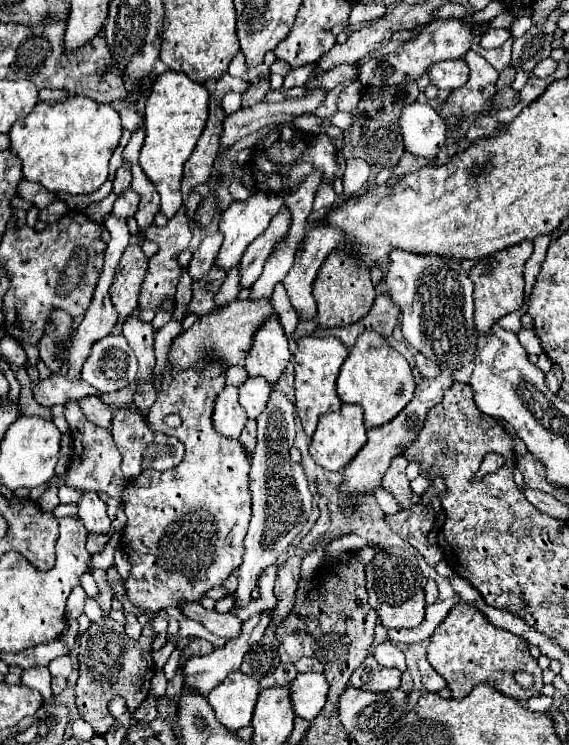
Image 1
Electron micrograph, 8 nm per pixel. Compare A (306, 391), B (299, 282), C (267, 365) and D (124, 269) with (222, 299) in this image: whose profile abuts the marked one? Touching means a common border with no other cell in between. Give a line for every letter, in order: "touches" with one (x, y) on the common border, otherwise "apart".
A: apart
B: apart
C: apart
D: apart

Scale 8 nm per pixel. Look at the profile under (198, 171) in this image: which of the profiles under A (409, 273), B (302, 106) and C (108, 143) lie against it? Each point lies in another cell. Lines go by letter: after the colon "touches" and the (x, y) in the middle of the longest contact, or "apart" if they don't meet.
A: apart
B: touches (220, 132)
C: apart

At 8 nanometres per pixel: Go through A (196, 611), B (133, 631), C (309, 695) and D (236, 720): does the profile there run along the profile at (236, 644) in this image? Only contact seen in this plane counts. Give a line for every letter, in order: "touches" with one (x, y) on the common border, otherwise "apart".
A: touches (238, 634)
B: apart
C: apart
D: touches (221, 682)

